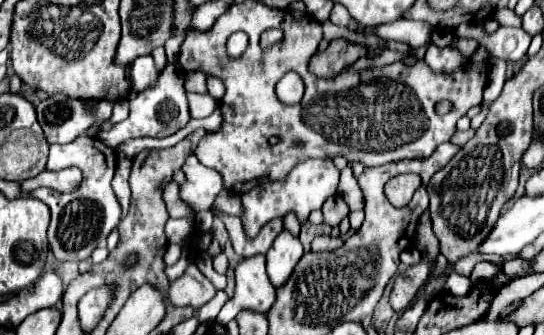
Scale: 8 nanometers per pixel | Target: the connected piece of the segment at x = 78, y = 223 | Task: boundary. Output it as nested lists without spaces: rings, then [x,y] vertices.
[[[86,133],[68,145],[50,145],[48,169],[64,167],[84,167],[84,179],[72,193],[56,193],[52,189],[36,189],[30,195],[46,203],[52,211],[52,221],[48,227],[48,243],[58,261],[86,261],[98,245],[106,243],[106,237],[120,223],[120,203],[112,191],[112,175],[116,169],[116,153],[106,147],[98,137],[88,137]]]

